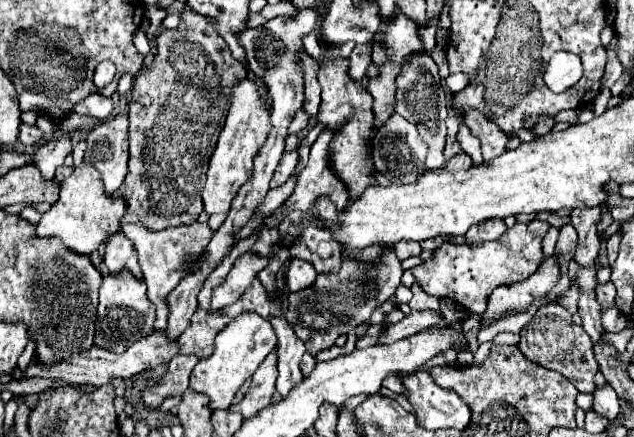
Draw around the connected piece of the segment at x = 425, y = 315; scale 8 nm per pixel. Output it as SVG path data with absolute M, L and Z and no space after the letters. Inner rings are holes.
M426 310L426 312L412 312L410 316L406 316L404 320L400 320L398 324L390 326L390 332L386 332L386 336L378 336L378 344L394 344L402 338L408 338L416 332L422 332L430 326L436 326L436 328L444 328L446 326L446 320L442 316L438 316L436 312L432 310Z

